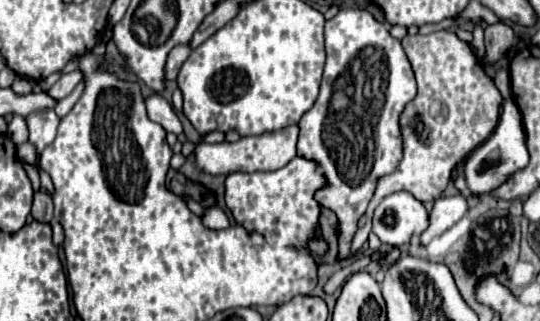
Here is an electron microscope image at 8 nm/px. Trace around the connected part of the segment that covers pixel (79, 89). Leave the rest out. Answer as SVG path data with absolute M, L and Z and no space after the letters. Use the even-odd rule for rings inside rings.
M81 81L69 96L59 101L57 107L55 108L55 112L60 118L64 117L65 115L67 115L67 113L69 113L69 111L71 111L75 103L81 97L84 91L84 87L85 84L83 81Z

